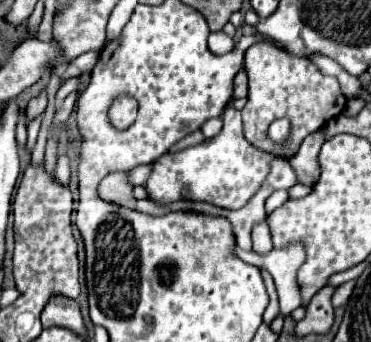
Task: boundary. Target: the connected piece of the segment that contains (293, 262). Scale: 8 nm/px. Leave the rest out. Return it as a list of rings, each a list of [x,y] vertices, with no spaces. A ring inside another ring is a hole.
[[[299,243],[283,249],[273,249],[266,255],[266,264],[258,268],[267,270],[277,287],[281,315],[291,315],[301,305],[301,293],[297,285],[297,273],[306,254]]]

